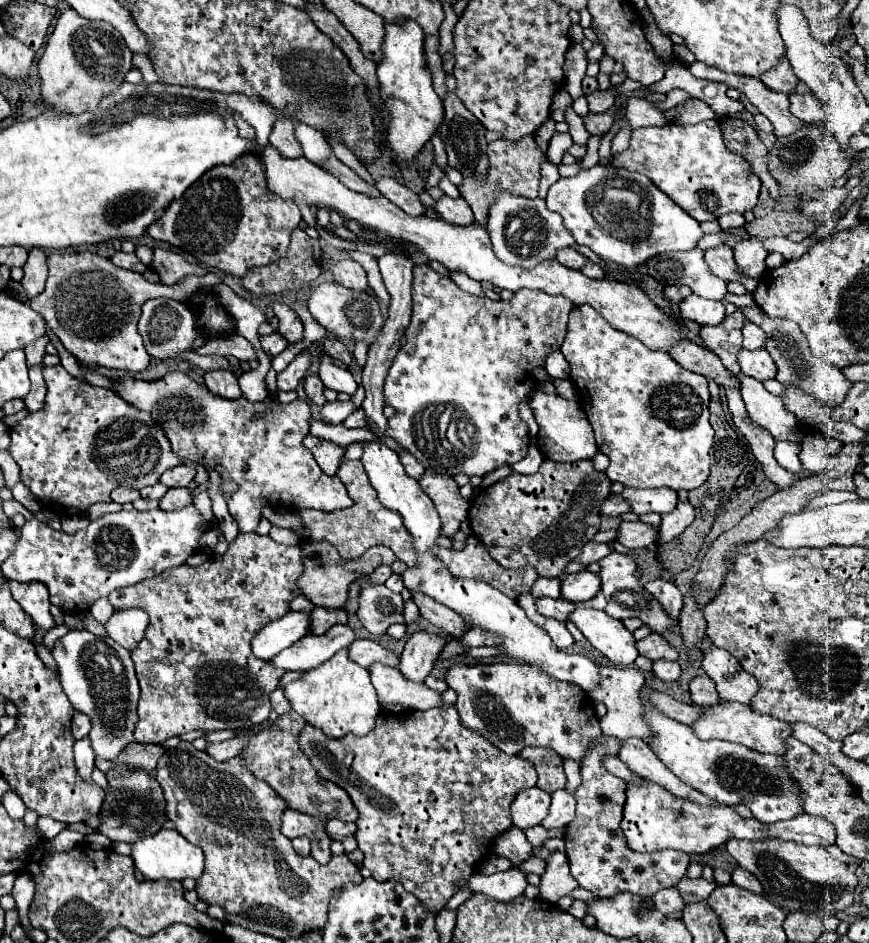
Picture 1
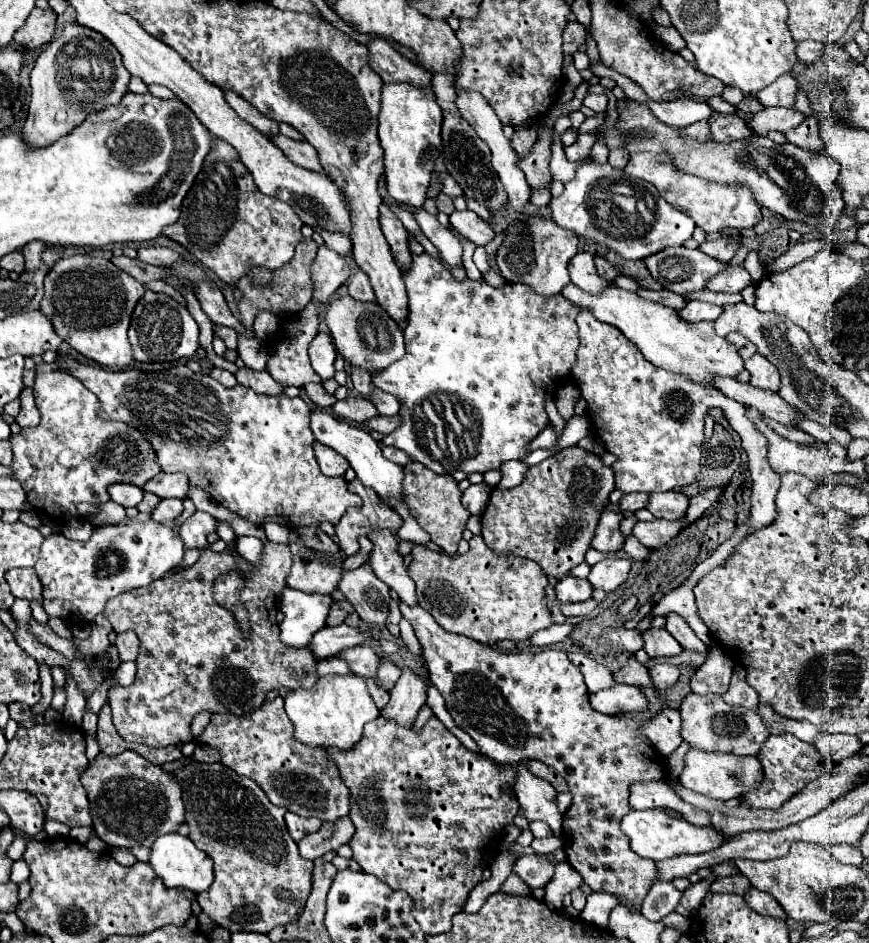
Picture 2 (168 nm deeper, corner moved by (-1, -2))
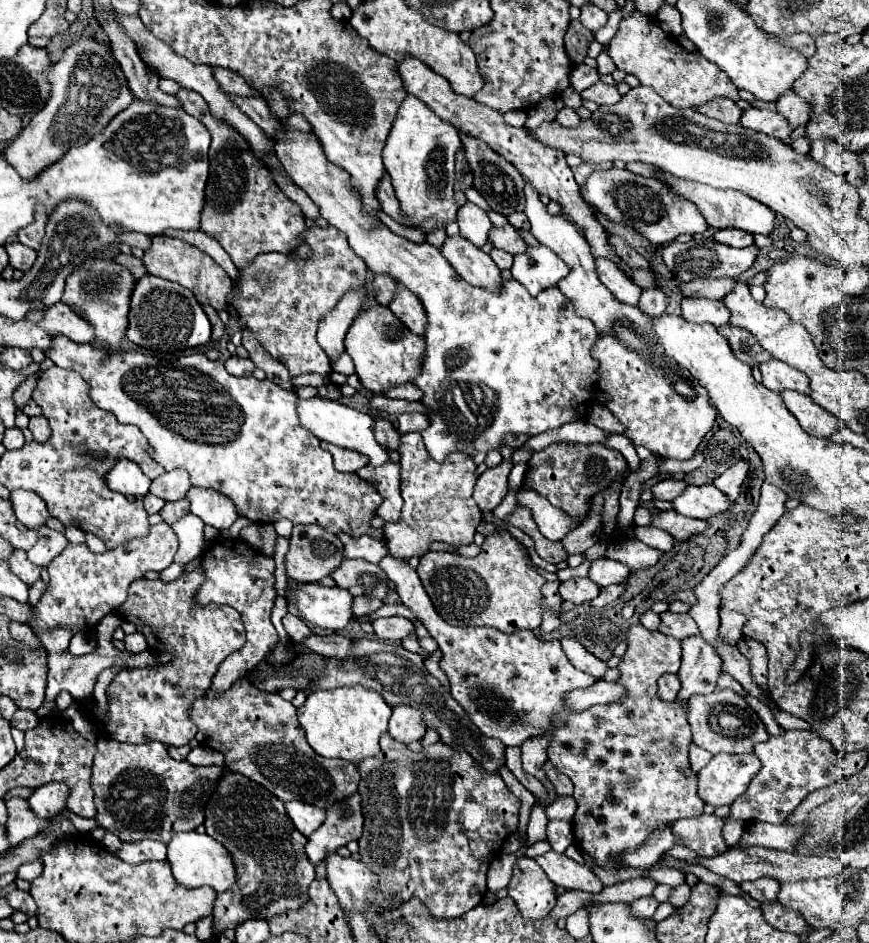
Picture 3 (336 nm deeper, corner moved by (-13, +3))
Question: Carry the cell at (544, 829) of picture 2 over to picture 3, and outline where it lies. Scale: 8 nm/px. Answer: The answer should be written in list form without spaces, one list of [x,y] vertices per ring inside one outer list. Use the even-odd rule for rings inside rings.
[[[552,819],[548,821],[548,843],[552,845],[554,851],[564,853],[568,845],[574,843],[572,837],[572,825],[568,821],[560,821],[560,819]]]

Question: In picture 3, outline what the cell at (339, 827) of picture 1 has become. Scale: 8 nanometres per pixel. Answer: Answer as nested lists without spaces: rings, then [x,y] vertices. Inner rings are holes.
[[[360,795],[342,799],[326,809],[326,821],[308,837],[306,855],[316,866],[330,851],[344,847],[348,841],[360,839],[362,835],[362,809]]]

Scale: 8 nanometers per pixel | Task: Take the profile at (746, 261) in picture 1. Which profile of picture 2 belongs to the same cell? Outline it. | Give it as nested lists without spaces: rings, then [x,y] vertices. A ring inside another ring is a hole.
[[[728,266],[724,272],[720,272],[718,276],[714,276],[712,280],[706,282],[706,290],[732,294],[732,292],[742,292],[750,284],[752,284],[750,282],[750,274],[744,268]]]

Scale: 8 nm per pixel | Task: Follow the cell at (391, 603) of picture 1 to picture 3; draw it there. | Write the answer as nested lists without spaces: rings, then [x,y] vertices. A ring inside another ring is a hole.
[[[344,559],[342,565],[332,573],[332,579],[338,587],[350,591],[352,595],[368,595],[380,601],[388,595],[388,577],[386,573],[364,559]]]

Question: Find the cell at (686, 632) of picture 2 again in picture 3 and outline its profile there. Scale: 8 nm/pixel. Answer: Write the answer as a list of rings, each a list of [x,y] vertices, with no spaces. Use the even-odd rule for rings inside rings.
[[[694,635],[682,641],[682,665],[680,665],[680,681],[682,689],[678,693],[678,701],[688,701],[692,695],[706,695],[716,689],[716,679],[722,671],[722,659],[702,639],[702,635]]]

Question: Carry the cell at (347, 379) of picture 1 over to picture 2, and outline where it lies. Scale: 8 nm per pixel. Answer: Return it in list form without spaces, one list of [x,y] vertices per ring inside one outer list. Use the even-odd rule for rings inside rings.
[[[318,332],[316,338],[310,342],[308,348],[310,364],[316,370],[316,374],[322,380],[334,378],[334,360],[336,360],[336,348],[326,332]]]

